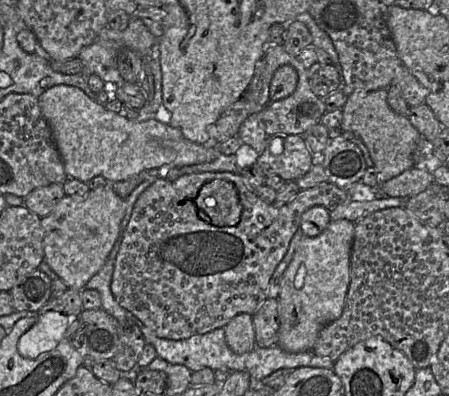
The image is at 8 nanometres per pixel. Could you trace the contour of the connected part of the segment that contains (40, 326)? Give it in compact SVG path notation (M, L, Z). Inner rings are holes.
M46 311L39 313L37 322L19 339L18 352L20 353L20 355L22 355L25 358L34 359L37 358L39 355L54 349L59 344L60 340L63 338L71 317L76 316L68 316L57 311Z

